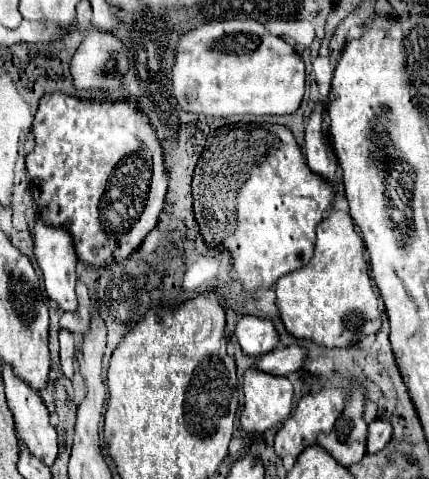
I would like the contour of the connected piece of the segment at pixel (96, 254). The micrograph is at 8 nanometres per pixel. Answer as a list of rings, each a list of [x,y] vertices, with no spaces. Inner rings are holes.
[[[57,91],[57,93],[49,93],[49,95],[41,97],[39,109],[37,109],[37,115],[33,121],[33,135],[35,135],[35,147],[27,155],[27,171],[29,171],[31,183],[35,185],[33,197],[39,207],[41,217],[47,223],[71,229],[71,235],[75,239],[75,251],[77,251],[79,259],[89,265],[105,267],[113,261],[123,261],[125,257],[129,257],[131,251],[137,249],[143,243],[143,239],[149,235],[149,231],[157,225],[157,219],[165,205],[165,195],[167,195],[167,177],[169,175],[167,175],[167,167],[163,161],[163,147],[155,135],[155,129],[151,127],[151,123],[147,119],[147,115],[141,113],[139,105],[133,101],[101,101],[101,103],[97,103],[97,101],[83,101],[79,97],[71,97],[63,91]]]

